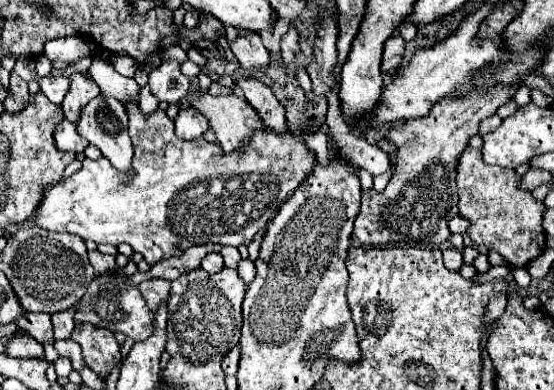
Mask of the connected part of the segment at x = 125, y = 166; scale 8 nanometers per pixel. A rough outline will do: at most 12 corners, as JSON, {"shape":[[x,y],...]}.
{"shape":[[94,98],[76,122],[78,134],[132,178],[126,108]]}

